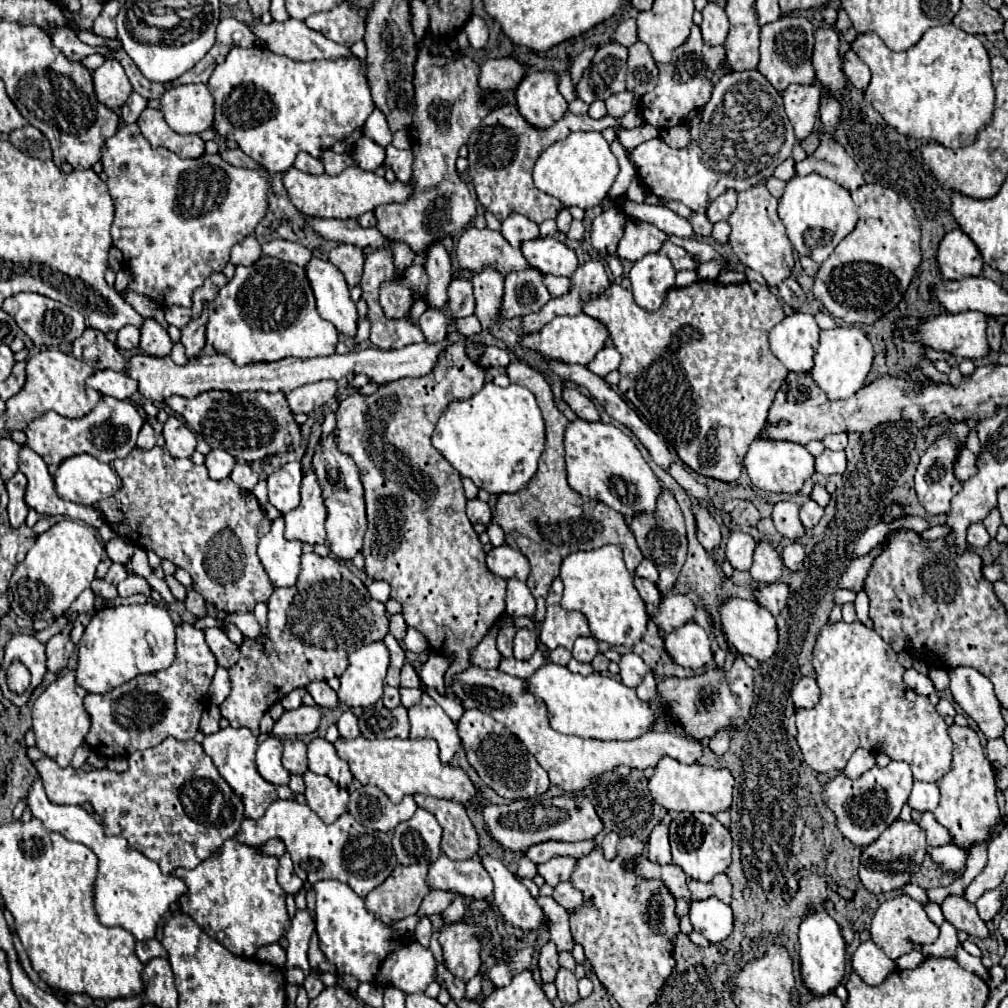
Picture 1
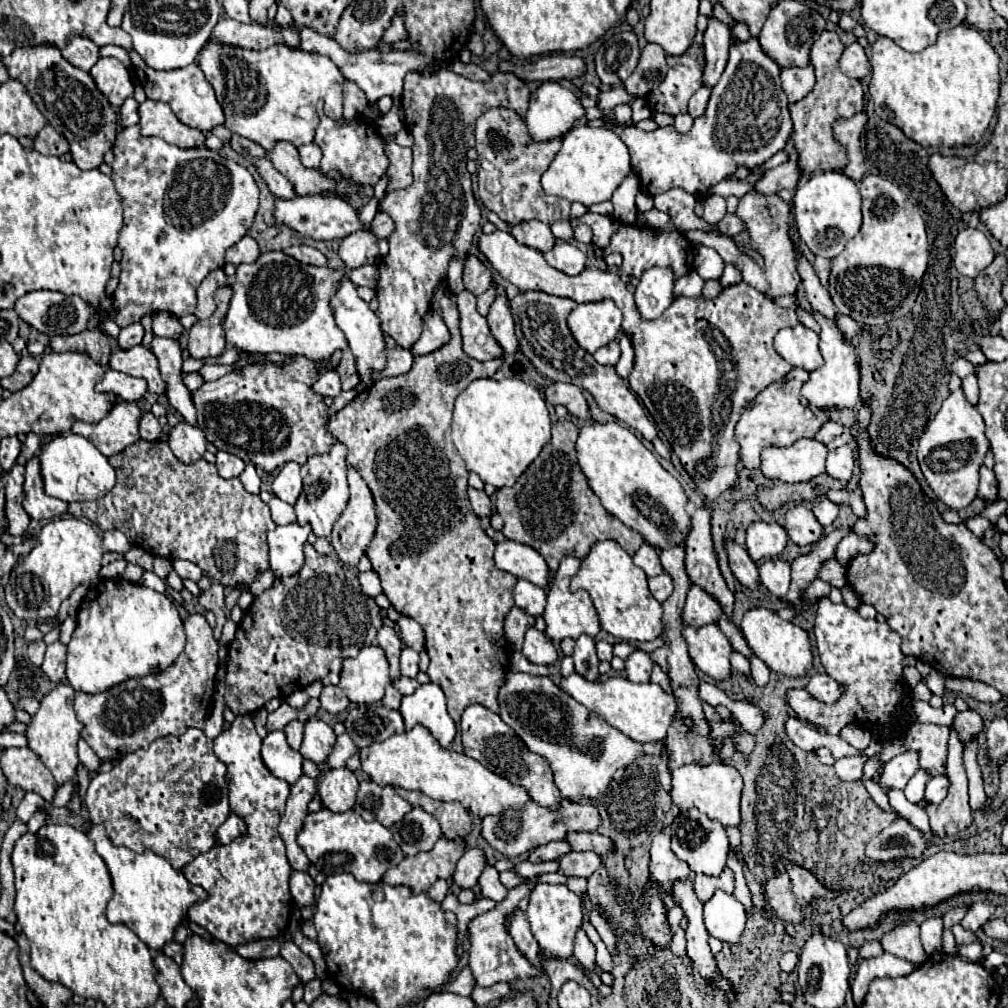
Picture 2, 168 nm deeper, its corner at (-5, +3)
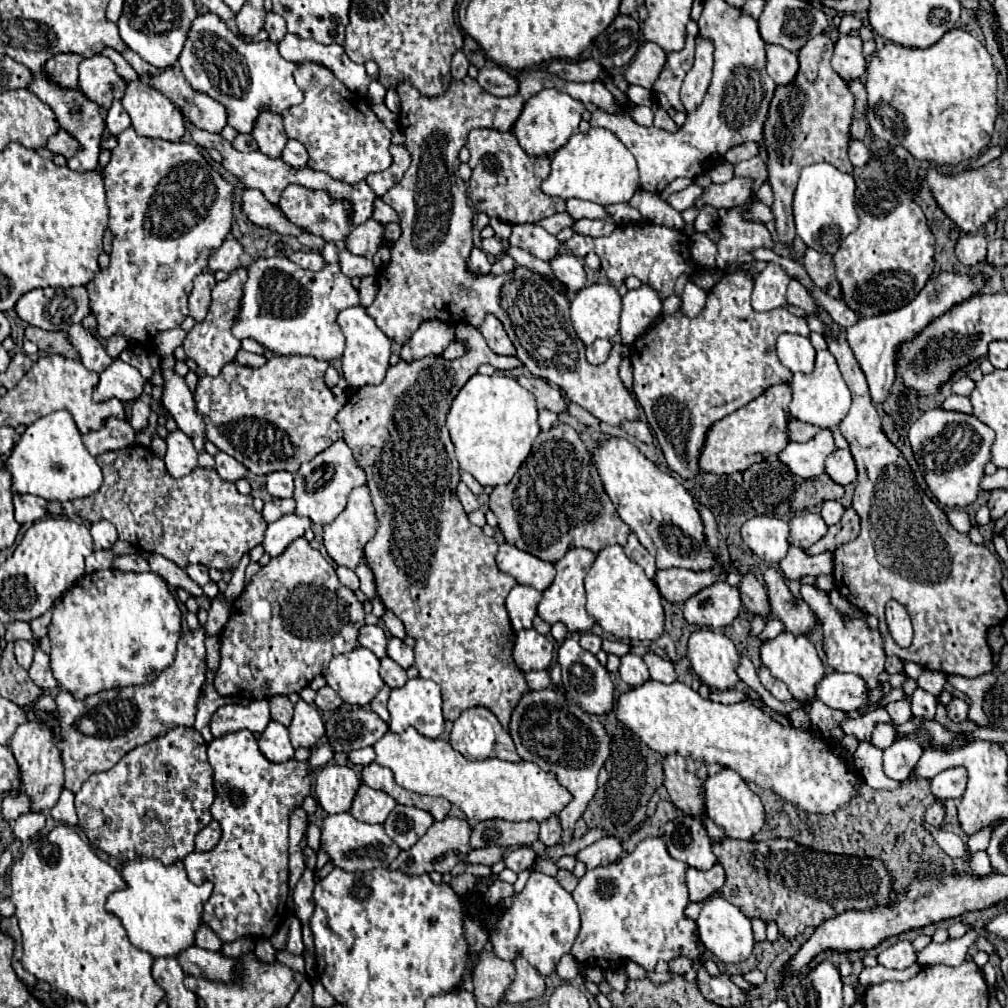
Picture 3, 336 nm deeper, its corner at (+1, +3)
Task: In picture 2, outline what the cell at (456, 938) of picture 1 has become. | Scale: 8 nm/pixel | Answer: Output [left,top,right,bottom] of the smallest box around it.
[467,882,541,986]

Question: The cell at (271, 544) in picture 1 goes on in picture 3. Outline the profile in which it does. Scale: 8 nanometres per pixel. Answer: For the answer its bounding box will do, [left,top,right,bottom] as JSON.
[263,514,311,558]

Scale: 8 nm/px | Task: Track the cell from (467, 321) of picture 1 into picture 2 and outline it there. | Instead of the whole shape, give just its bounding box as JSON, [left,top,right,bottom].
[477,284,505,316]

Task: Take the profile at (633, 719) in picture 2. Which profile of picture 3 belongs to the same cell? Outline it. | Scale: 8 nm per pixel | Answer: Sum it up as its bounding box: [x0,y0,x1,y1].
[617,680,863,814]

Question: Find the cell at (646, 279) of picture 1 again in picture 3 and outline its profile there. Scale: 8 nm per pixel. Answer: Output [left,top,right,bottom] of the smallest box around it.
[621,286,661,344]

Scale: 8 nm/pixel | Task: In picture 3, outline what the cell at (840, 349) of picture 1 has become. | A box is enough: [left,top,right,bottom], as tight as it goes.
[791,350,851,428]

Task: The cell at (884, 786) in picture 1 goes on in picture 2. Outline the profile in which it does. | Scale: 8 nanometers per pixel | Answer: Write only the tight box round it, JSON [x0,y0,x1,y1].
[877,752,919,794]

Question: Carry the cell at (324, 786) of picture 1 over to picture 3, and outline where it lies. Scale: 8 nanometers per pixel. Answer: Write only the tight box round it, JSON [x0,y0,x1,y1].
[315,766,359,814]

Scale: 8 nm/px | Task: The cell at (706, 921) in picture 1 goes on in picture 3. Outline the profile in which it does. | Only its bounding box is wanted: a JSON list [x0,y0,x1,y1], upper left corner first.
[697,896,753,964]

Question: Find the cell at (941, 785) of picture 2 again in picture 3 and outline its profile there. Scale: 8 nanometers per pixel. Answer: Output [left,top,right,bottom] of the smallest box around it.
[931,766,967,800]

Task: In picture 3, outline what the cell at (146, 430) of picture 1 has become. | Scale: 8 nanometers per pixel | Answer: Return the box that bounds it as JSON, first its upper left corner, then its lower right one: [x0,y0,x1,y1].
[129,398,151,430]

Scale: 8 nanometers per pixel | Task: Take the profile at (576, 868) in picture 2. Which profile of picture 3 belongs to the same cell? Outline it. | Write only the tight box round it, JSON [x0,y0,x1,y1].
[577,836,623,870]

